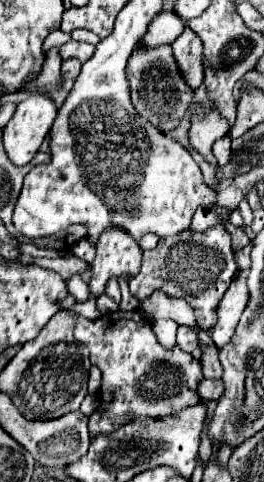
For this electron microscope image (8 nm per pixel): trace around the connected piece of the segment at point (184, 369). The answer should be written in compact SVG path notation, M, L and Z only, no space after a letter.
M133 310L133 312L113 312L107 316L101 316L97 320L89 320L83 316L77 316L77 324L73 328L77 340L89 348L89 358L91 364L99 366L103 372L103 384L101 384L101 406L95 414L89 418L89 432L91 436L97 436L101 432L111 432L127 422L131 422L139 414L149 414L149 416L165 416L173 414L175 410L183 410L187 406L193 406L201 402L197 396L197 384L203 380L201 374L201 364L199 360L193 360L191 354L183 352L181 348L165 350L151 328L151 322L143 320L143 314Z

